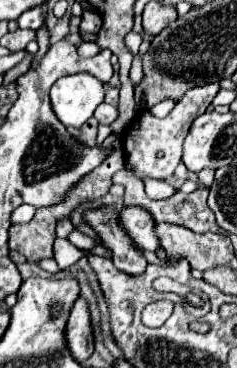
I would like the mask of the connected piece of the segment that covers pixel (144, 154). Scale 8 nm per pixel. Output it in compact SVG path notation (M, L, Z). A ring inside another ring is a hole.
M205 84L197 86L185 92L185 96L175 104L175 108L165 116L158 118L149 113L149 110L142 110L139 116L133 121L125 132L123 148L125 151L125 168L139 178L167 179L173 176L177 164L181 162L181 144L197 116L201 116L215 94L219 92L219 84ZM163 150L163 158L157 158L157 152Z

